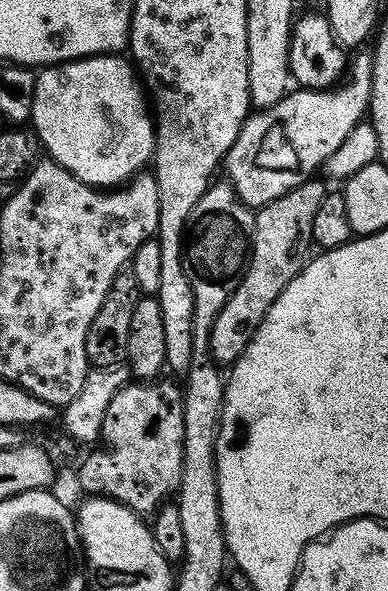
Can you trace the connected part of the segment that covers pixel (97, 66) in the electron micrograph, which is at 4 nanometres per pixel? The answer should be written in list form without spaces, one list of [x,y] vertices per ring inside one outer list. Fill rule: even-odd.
[[[120,54],[94,55],[49,64],[38,74],[30,124],[42,148],[76,179],[98,189],[111,189],[133,178],[152,160],[155,123],[136,68]]]

